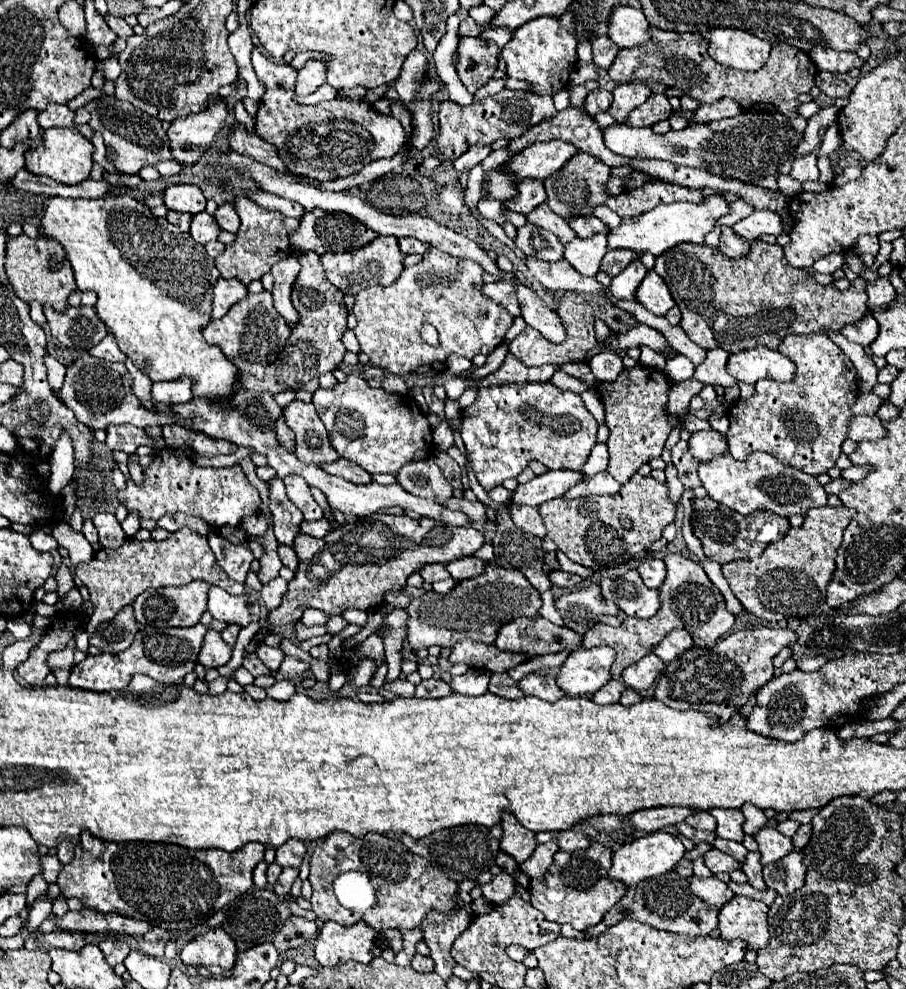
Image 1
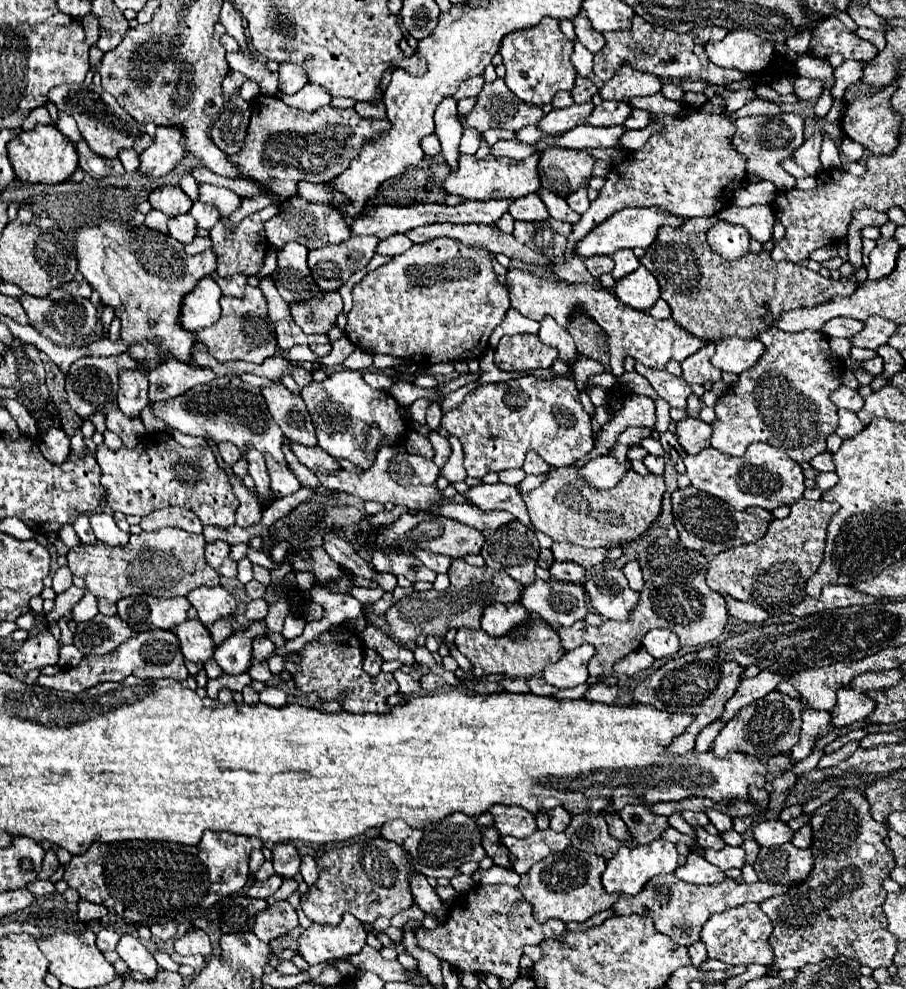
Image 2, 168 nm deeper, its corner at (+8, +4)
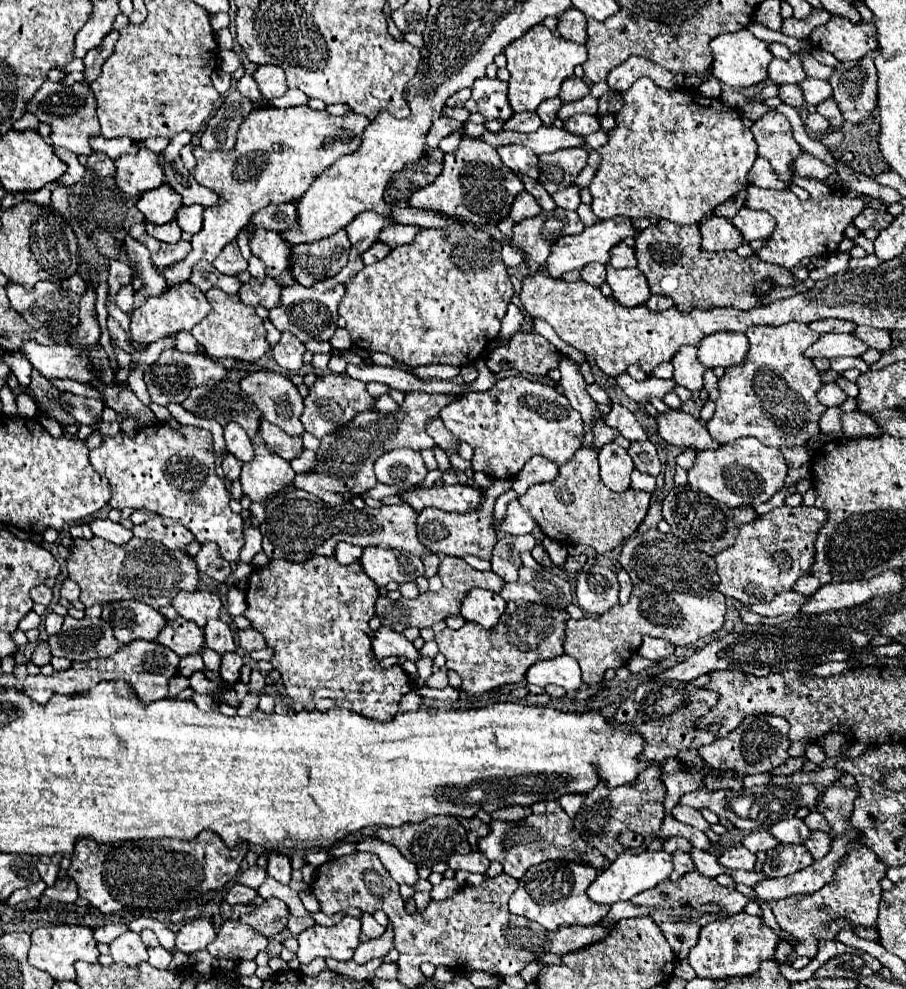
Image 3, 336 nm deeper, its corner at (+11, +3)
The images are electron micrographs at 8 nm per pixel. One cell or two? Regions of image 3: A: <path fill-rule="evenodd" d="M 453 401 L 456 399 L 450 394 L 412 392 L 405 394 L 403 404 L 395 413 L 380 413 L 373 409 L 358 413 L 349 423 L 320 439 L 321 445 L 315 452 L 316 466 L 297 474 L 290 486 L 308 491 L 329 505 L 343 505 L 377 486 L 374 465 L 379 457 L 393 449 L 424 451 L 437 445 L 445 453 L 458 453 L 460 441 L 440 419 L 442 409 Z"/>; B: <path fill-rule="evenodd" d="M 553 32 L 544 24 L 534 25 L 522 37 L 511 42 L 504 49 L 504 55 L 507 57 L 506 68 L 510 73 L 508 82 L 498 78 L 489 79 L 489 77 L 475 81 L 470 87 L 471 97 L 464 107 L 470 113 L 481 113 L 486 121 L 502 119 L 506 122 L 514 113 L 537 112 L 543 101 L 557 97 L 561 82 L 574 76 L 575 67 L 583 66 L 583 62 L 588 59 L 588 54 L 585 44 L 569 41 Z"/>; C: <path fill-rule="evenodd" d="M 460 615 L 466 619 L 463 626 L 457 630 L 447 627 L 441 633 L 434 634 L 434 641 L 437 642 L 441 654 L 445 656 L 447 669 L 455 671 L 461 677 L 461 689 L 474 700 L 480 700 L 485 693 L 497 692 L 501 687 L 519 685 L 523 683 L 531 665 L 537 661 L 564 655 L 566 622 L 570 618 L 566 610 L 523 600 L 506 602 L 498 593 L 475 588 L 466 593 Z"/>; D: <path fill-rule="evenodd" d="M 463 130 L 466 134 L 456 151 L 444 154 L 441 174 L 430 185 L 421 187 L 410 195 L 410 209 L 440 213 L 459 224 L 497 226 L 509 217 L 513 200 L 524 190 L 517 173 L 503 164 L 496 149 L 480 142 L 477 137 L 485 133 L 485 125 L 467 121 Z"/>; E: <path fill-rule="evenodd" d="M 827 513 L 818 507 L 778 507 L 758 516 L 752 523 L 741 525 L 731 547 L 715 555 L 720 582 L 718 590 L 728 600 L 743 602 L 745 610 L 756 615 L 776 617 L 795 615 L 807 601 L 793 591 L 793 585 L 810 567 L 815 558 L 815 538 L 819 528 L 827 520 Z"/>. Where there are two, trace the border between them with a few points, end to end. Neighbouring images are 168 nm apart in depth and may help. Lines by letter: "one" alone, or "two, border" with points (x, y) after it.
A: two, border (439, 418), (432, 419), (425, 426), (425, 431), (436, 444)
B: two, border (508, 82), (507, 99), (510, 108), (514, 112)
C: two, border (506, 602), (498, 620), (490, 628), (484, 628), (470, 620), (466, 621)
D: one
E: two, border (791, 590), (779, 592), (768, 601), (744, 605)

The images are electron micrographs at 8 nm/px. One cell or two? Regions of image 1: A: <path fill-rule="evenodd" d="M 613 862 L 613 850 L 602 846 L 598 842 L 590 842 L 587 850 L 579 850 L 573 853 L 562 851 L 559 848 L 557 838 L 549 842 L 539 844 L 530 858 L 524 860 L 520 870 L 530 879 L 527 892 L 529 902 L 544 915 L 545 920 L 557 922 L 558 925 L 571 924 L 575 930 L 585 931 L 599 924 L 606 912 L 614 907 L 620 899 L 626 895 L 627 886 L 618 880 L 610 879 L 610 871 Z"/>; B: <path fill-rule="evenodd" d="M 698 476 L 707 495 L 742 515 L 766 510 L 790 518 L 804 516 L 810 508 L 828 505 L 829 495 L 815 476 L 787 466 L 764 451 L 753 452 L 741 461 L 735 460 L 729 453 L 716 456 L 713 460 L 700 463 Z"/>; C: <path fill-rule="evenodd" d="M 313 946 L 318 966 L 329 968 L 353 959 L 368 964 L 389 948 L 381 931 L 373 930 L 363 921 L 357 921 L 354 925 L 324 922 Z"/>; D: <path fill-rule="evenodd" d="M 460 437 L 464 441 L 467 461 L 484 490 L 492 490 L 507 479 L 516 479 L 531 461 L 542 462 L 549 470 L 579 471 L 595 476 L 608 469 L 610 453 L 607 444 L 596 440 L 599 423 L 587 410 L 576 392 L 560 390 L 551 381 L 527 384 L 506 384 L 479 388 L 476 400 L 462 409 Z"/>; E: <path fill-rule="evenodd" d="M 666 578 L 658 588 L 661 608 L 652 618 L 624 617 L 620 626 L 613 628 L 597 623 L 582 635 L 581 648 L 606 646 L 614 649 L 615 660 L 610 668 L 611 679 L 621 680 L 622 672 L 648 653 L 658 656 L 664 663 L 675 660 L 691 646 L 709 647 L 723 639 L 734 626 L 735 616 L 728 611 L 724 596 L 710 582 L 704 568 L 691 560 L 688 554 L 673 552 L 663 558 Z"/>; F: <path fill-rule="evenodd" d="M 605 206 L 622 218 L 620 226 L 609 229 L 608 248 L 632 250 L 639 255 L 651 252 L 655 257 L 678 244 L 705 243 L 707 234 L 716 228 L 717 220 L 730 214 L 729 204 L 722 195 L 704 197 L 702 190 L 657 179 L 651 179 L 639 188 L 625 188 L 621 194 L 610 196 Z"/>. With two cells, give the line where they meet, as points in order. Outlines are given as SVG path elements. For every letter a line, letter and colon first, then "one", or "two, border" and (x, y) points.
A: two, border (560, 850), (552, 857), (549, 868), (540, 878), (530, 879)
B: one
C: one
D: two, border (597, 441), (589, 451), (587, 459), (579, 470)
E: two, border (695, 644), (682, 627), (677, 627), (671, 630), (653, 647), (653, 652)
F: two, border (705, 198), (700, 202), (673, 201), (664, 203), (640, 215), (622, 218)

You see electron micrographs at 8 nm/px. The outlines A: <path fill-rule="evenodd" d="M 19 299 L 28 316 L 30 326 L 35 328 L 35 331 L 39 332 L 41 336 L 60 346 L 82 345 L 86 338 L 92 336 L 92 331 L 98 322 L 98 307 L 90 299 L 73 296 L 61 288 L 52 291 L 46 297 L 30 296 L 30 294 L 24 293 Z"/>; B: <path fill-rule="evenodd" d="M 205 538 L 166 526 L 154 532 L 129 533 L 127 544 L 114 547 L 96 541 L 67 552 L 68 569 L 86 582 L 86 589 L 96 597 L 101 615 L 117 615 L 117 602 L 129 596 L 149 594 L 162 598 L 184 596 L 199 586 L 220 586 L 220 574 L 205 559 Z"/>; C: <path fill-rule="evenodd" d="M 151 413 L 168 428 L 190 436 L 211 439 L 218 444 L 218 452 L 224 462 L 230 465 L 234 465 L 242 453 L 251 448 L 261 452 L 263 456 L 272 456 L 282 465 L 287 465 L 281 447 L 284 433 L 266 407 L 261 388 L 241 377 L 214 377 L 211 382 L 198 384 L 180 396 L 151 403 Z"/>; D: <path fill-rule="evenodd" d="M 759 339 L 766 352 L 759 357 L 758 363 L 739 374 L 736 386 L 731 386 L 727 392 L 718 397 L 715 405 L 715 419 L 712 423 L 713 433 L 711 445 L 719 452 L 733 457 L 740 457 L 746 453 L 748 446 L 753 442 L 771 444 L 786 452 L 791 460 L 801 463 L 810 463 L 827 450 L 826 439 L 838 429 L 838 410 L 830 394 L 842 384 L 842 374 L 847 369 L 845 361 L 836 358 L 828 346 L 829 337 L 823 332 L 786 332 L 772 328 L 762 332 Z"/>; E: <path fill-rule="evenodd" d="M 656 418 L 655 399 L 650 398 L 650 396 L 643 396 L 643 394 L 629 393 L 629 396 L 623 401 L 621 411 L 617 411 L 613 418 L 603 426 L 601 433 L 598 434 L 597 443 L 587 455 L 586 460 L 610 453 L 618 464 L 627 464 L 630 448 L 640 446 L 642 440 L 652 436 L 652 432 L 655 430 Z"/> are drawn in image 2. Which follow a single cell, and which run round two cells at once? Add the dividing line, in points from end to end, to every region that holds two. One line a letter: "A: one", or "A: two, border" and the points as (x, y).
A: one
B: one
C: two, border (217, 443), (229, 441), (241, 453)
D: one
E: two, border (652, 431), (649, 427), (640, 424), (626, 427), (615, 438), (609, 452)

